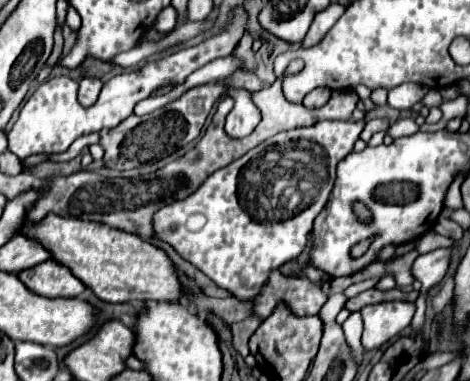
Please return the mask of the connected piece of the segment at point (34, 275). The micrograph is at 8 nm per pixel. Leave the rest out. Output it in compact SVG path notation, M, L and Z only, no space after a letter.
M47 260L29 270L23 270L19 274L19 280L31 292L35 292L39 296L49 296L49 298L55 298L55 296L73 298L85 290L85 286L69 272L69 268L65 268L53 260Z

